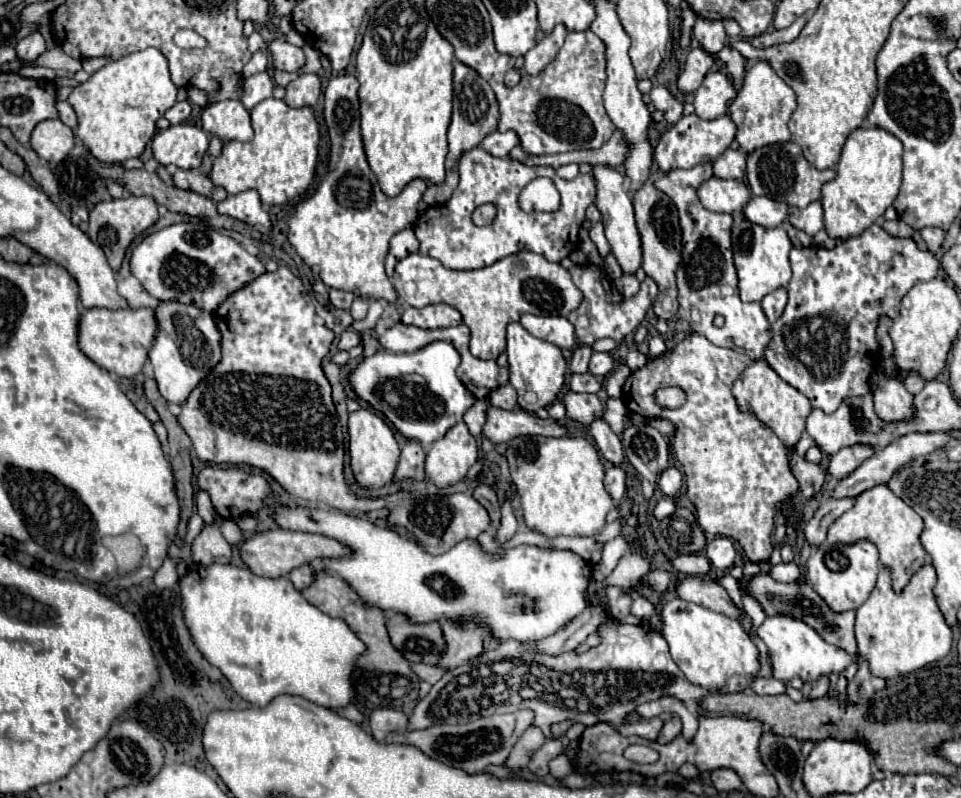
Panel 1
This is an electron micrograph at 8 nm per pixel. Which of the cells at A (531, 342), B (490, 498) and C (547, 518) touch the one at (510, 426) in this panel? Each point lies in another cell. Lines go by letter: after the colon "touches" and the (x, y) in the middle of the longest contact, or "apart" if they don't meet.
A: touches (526, 410)
B: apart
C: touches (537, 435)

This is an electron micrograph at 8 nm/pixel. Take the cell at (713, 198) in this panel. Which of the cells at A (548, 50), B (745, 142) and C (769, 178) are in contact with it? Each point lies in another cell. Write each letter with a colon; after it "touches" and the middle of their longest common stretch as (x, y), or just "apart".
A: apart
B: apart
C: touches (748, 186)

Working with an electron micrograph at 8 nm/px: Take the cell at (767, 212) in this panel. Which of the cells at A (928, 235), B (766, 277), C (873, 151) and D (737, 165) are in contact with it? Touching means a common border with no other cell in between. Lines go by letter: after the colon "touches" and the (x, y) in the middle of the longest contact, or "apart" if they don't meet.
A: apart
B: touches (758, 223)
C: apart
D: apart

